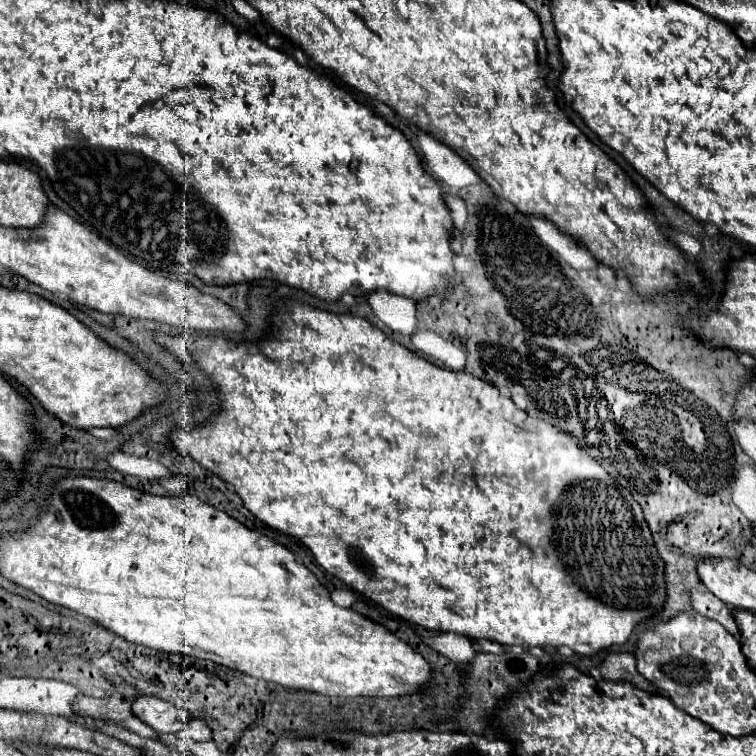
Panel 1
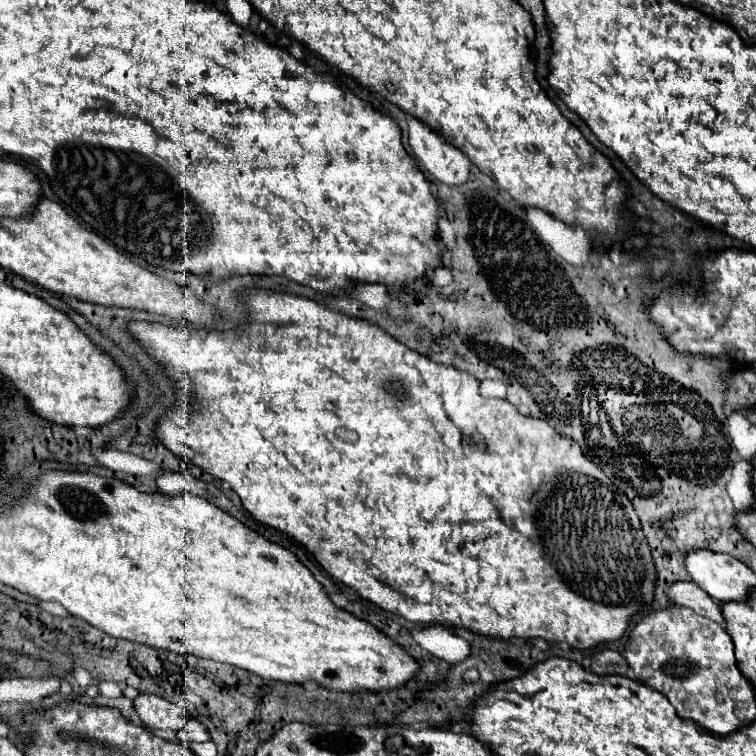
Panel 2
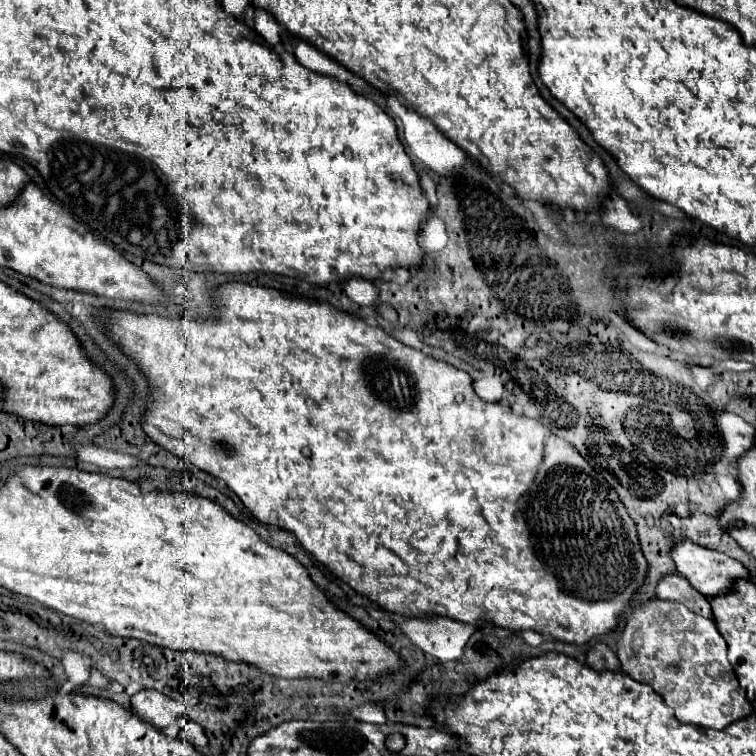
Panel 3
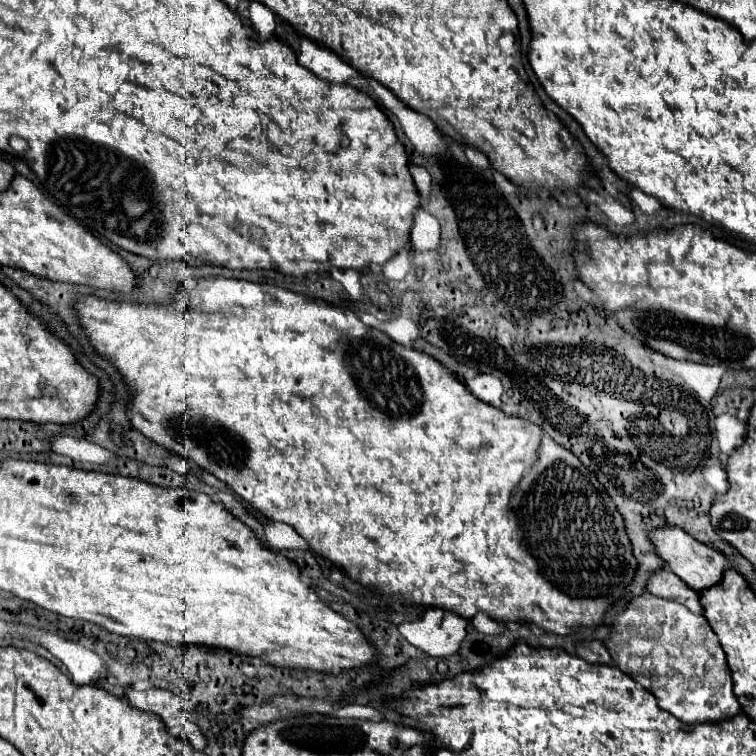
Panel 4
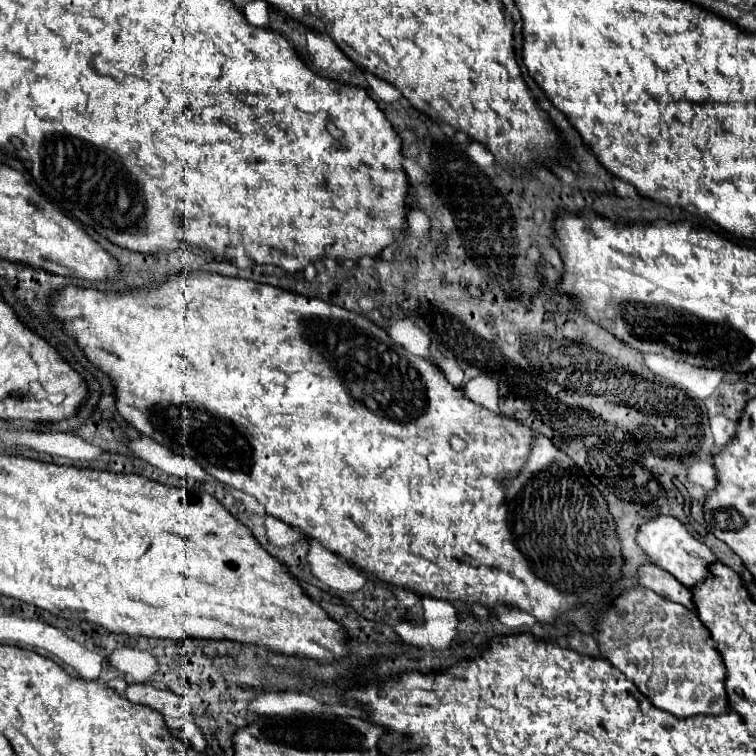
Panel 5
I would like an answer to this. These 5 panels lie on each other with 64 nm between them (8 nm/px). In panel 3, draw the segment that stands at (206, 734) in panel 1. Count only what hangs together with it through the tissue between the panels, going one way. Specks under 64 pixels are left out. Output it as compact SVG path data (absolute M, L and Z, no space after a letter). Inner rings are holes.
M192 720L186 722L186 726L180 732L180 738L186 740L188 744L192 744L196 750L200 750L200 748L204 748L208 744L208 736L204 734L204 728L200 724L192 722Z

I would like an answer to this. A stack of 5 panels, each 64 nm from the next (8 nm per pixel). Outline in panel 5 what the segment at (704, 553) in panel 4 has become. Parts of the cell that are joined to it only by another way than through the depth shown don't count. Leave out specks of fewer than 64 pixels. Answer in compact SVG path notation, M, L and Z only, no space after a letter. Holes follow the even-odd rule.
M658 516L646 524L642 524L638 532L638 544L640 548L666 572L676 576L678 582L682 582L688 588L694 588L698 582L704 582L712 572L710 566L718 562L716 554L708 550L708 546L696 538L690 536L690 532L680 524L680 520L672 516Z

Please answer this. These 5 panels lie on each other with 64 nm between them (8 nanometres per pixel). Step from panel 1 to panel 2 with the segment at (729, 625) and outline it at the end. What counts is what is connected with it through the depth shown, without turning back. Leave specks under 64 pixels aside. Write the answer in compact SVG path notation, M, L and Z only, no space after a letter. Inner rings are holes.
M676 582L670 586L670 598L680 604L686 606L690 610L694 610L700 616L706 616L718 624L726 624L724 616L722 616L722 604L716 604L716 600L712 600L712 596L708 596L702 588L696 588L696 584L692 582Z

